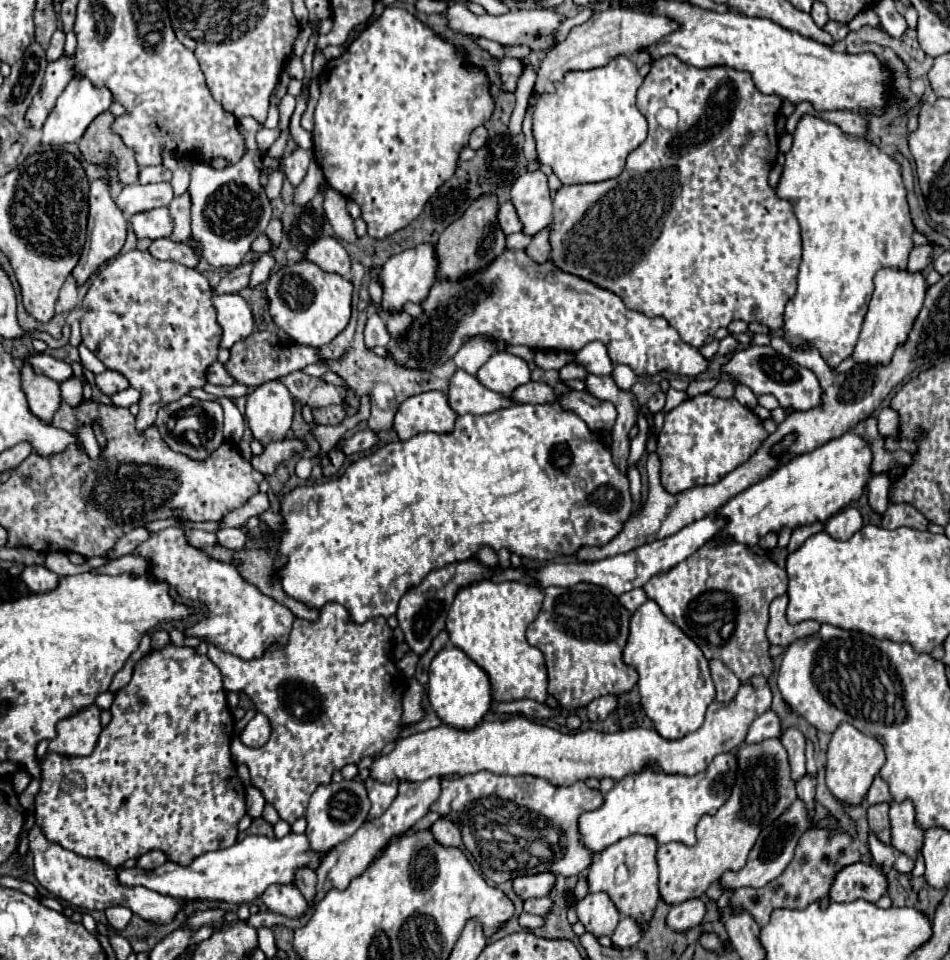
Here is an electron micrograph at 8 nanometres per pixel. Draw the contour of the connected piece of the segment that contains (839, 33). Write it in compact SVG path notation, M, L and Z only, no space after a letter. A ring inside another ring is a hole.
M829 20L827 24L825 24L825 28L823 28L825 32L829 32L831 36L833 36L833 42L839 42L839 40L843 40L847 34L849 34L849 28L847 28L847 24L841 24L841 22L833 22L833 20Z

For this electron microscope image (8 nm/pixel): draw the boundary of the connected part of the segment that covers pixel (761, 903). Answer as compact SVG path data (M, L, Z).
M809 826L805 834L801 834L797 842L797 854L793 856L793 862L785 868L785 874L781 874L781 878L769 882L769 886L761 890L753 890L753 888L735 890L733 896L729 898L729 906L737 910L747 910L759 926L765 926L769 922L769 916L775 908L803 910L809 904L819 902L821 908L825 910L829 904L829 890L837 872L849 864L861 862L859 850L855 850L851 844L853 844L853 838L847 832L835 832L827 828Z

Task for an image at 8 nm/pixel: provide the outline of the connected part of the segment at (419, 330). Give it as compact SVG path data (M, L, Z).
M505 250L501 258L497 258L497 262L489 266L489 270L481 270L481 274L473 274L473 278L461 278L461 282L435 282L425 302L421 302L421 306L423 314L413 320L413 326L407 332L407 336L389 342L389 352L393 360L401 366L431 370L433 366L441 366L447 360L451 360L465 340L477 334L487 334L507 344L523 344L533 350L555 352L577 352L585 344L599 340L607 346L613 366L625 364L637 376L669 372L695 378L697 374L709 370L709 360L701 356L699 348L685 344L679 338L677 330L673 330L665 318L647 318L641 312L629 310L617 294L593 286L591 282L585 282L577 276L559 272L551 262L545 262L545 266L537 266L523 250Z

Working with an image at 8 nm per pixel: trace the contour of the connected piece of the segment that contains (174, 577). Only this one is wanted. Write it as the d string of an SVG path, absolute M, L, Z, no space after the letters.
M165 528L157 534L151 534L141 542L133 554L149 560L149 574L157 580L165 580L183 600L205 604L209 614L211 630L225 640L207 640L219 650L239 656L243 660L253 660L263 656L269 646L285 646L289 640L289 630L295 620L293 612L275 602L273 598L259 592L255 584L249 584L241 574L237 564L215 560L203 550L191 546L181 528Z

